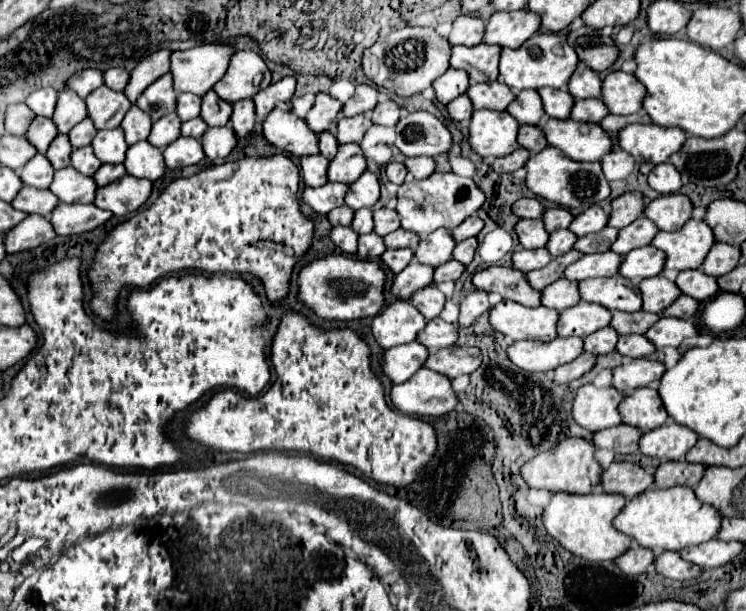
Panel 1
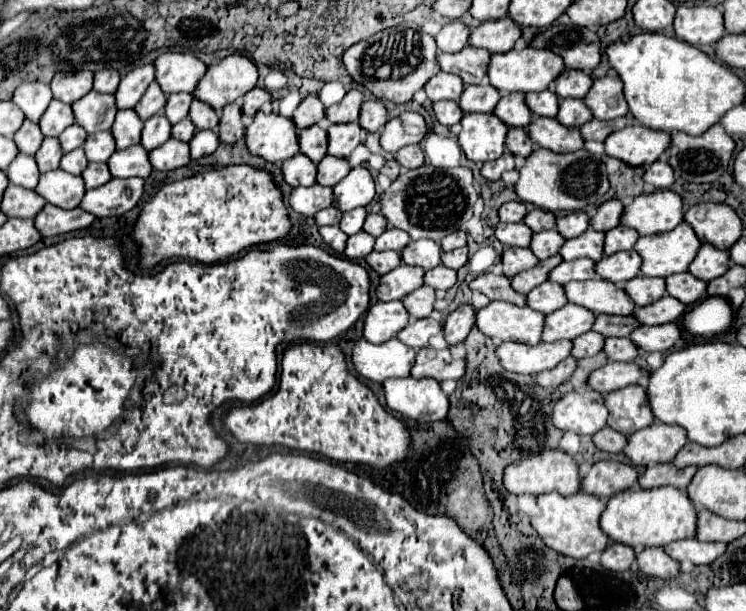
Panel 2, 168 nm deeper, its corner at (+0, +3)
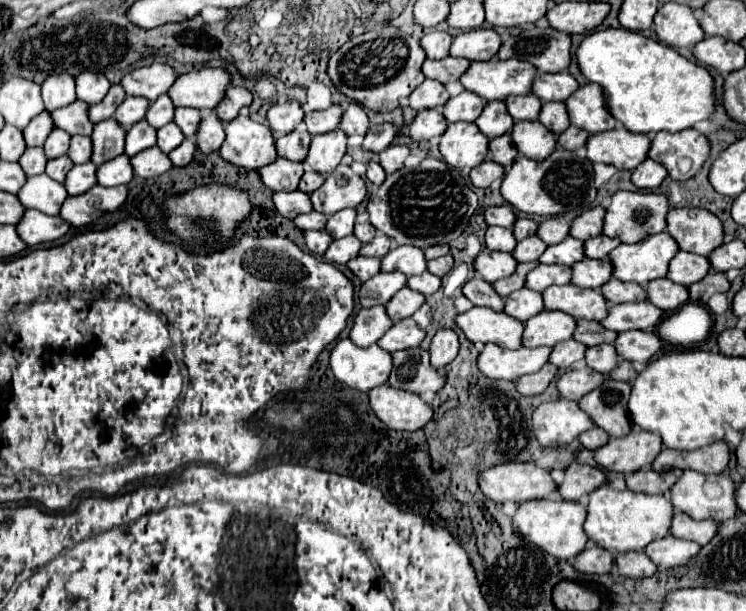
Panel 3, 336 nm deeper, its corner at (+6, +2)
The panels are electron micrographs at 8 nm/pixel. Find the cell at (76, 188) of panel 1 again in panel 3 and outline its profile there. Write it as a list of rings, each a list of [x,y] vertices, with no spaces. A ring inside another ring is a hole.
[[[40,174],[28,178],[18,192],[18,198],[26,208],[36,208],[48,216],[58,216],[68,192],[62,182],[52,180],[48,174]]]

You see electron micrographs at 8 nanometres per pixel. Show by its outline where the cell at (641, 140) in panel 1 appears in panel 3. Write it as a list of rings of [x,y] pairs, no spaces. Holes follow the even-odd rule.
[[[626,128],[600,132],[588,138],[588,158],[592,162],[614,164],[618,170],[634,170],[648,158],[652,140],[646,134],[634,134]]]

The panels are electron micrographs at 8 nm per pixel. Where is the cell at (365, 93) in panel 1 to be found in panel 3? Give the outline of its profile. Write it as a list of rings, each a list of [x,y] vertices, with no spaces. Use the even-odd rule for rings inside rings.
[[[334,104],[330,108],[326,108],[326,110],[308,112],[304,116],[304,122],[308,126],[308,132],[312,136],[316,136],[316,134],[324,134],[324,132],[330,132],[330,130],[336,130],[340,126],[342,114],[344,114],[344,106]]]

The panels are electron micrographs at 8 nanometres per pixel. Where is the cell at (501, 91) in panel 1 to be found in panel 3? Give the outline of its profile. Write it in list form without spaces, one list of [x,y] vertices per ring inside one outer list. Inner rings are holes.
[[[464,90],[462,94],[458,94],[446,102],[442,114],[448,122],[458,122],[458,120],[474,122],[482,114],[484,106],[486,106],[486,102],[482,98],[478,98],[478,94]]]

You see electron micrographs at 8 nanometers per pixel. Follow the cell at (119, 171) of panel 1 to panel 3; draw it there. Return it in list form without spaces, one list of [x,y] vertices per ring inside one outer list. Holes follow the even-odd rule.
[[[88,162],[88,164],[80,164],[80,166],[74,166],[70,170],[70,174],[66,176],[66,190],[70,196],[78,196],[82,192],[88,192],[92,186],[98,184],[96,180],[96,170],[98,166],[94,162]]]

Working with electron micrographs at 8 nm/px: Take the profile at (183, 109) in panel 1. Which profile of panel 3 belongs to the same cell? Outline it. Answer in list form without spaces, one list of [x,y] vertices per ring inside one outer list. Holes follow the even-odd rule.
[[[162,94],[162,96],[148,108],[146,120],[158,130],[158,128],[162,128],[164,124],[172,122],[174,110],[176,110],[176,108],[174,108],[174,102],[170,100],[170,96],[168,96],[168,94]]]

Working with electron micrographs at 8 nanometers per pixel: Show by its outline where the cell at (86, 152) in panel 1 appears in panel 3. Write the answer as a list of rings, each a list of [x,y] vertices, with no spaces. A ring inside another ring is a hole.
[[[60,156],[60,158],[54,158],[54,160],[48,160],[46,164],[46,174],[50,178],[54,178],[56,182],[64,182],[66,174],[72,170],[74,162],[70,160],[70,156]]]

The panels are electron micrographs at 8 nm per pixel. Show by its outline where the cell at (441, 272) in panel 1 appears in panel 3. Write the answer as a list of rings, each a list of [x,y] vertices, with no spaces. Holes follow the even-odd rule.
[[[424,272],[424,274],[418,274],[418,276],[410,276],[408,278],[408,286],[414,288],[416,292],[428,296],[428,294],[434,294],[442,284],[442,278],[430,274],[430,272]]]

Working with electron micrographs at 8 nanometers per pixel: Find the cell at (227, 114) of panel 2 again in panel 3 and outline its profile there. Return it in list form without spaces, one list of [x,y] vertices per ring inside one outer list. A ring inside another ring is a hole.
[[[202,110],[202,122],[196,134],[196,142],[198,142],[198,150],[206,154],[216,152],[222,146],[224,126],[218,114],[214,114],[214,110]]]

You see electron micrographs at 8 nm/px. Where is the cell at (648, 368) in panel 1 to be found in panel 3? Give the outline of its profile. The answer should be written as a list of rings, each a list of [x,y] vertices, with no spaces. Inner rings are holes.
[[[585,361],[574,363],[571,368],[560,376],[558,390],[562,398],[568,400],[582,400],[588,392],[602,386],[606,382],[606,376],[589,368]]]

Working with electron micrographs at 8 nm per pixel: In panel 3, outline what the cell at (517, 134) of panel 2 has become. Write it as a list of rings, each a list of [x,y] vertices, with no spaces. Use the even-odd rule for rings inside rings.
[[[502,134],[494,140],[490,140],[490,156],[494,162],[502,164],[504,168],[510,168],[512,162],[516,160],[518,156],[518,150],[510,138],[510,134]]]

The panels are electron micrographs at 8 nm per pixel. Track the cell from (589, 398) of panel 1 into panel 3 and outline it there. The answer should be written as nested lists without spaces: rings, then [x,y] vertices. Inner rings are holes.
[[[566,398],[538,406],[532,422],[534,434],[542,446],[570,444],[574,438],[578,438],[578,434],[596,426],[578,402]]]

